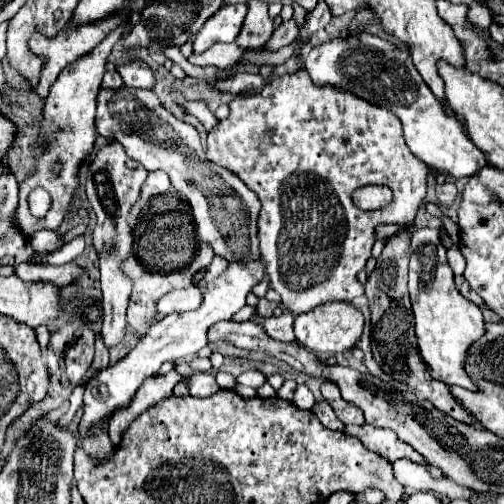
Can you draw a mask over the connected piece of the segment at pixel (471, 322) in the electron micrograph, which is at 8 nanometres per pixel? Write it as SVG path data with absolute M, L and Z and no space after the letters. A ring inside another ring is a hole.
M439 228L415 230L411 244L415 254L409 264L409 294L415 316L419 356L433 380L439 380L447 386L477 390L475 382L465 372L465 358L471 344L485 334L481 308L457 292L453 284L453 270L447 264L447 250L439 240Z

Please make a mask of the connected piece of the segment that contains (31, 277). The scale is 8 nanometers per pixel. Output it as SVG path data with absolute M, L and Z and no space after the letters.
M29 262L15 264L15 276L25 282L51 282L61 288L83 276L83 268L77 268L75 262L67 262L61 266L31 266Z

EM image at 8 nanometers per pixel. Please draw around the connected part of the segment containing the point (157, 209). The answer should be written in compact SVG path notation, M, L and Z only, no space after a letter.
M177 192L161 194L149 200L133 228L133 236L133 254L143 264L143 268L151 272L179 272L187 264L191 264L199 250L193 216L189 212L189 206L185 204L185 200L181 200L181 196L177 196Z

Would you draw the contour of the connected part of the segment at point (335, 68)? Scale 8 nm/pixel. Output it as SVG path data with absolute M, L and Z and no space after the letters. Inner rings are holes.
M361 34L357 38L331 40L315 46L307 56L307 70L317 84L333 84L355 92L363 100L389 108L403 124L405 142L411 152L429 168L453 178L471 178L485 164L485 154L469 140L463 124L445 112L421 74L409 60L409 52L399 52L387 40Z

